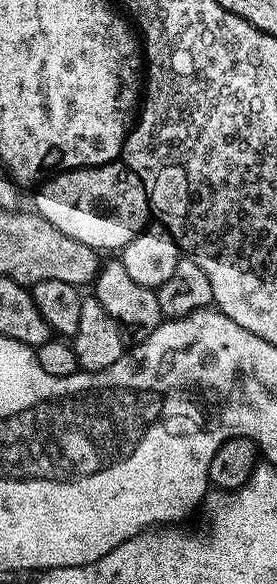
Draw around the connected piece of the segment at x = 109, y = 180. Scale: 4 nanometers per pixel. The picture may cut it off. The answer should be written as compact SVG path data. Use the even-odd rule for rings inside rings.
M119 161L102 163L100 167L60 171L52 174L39 189L33 204L37 214L45 217L49 225L57 225L61 233L73 237L73 241L81 241L81 245L89 245L100 253L118 252L149 223L147 190L142 181Z

